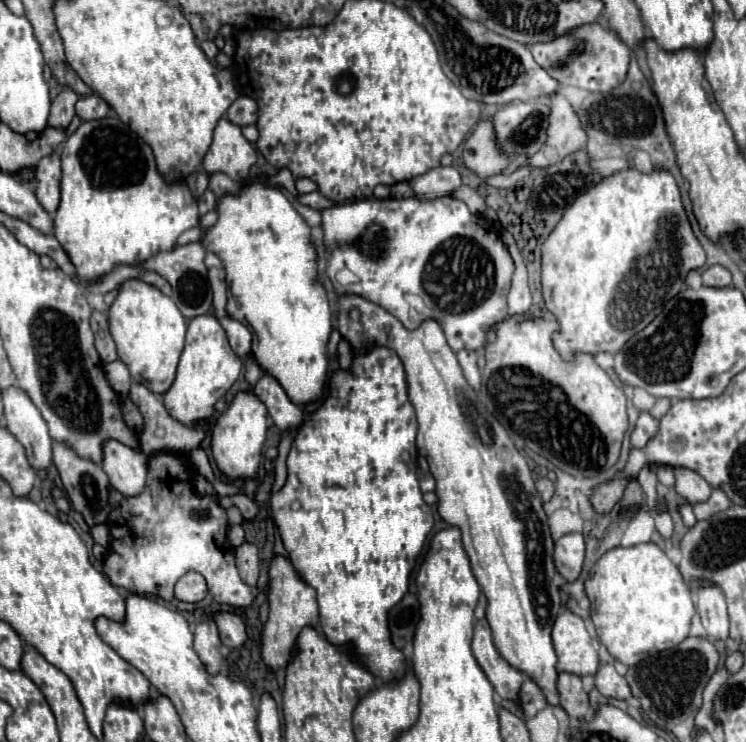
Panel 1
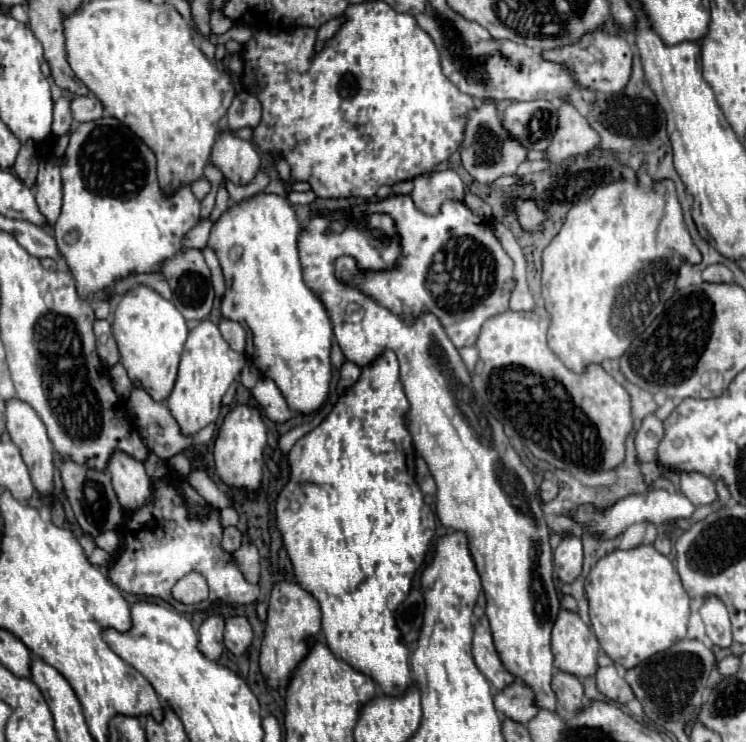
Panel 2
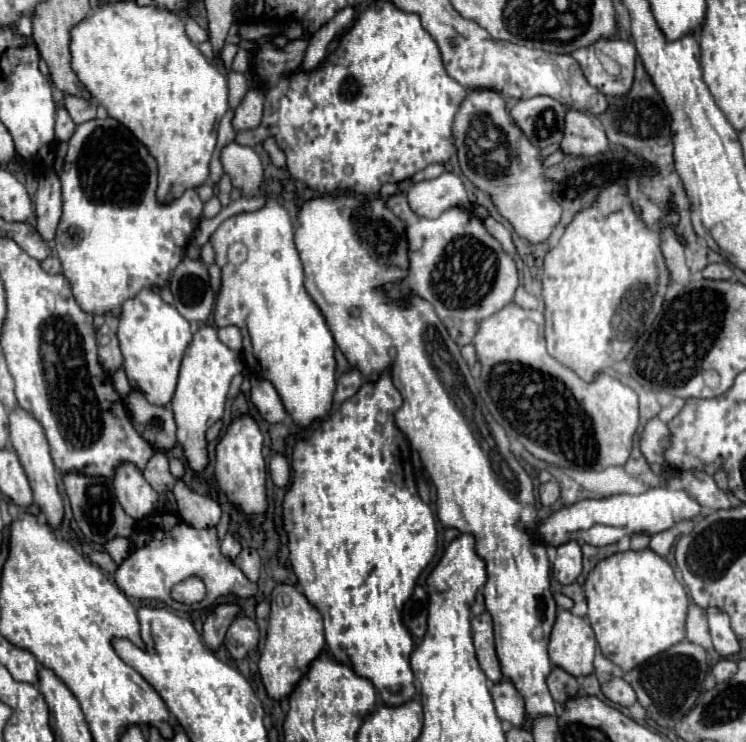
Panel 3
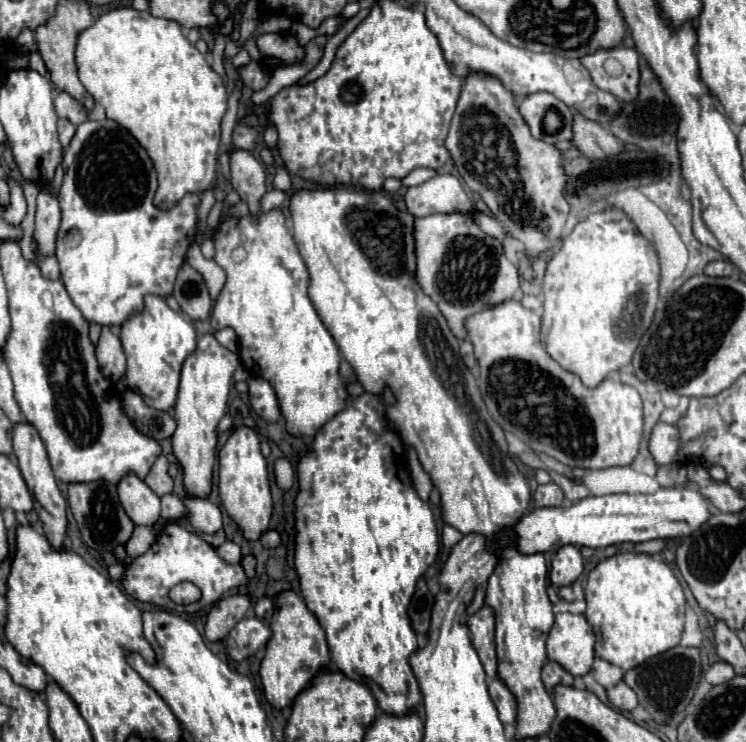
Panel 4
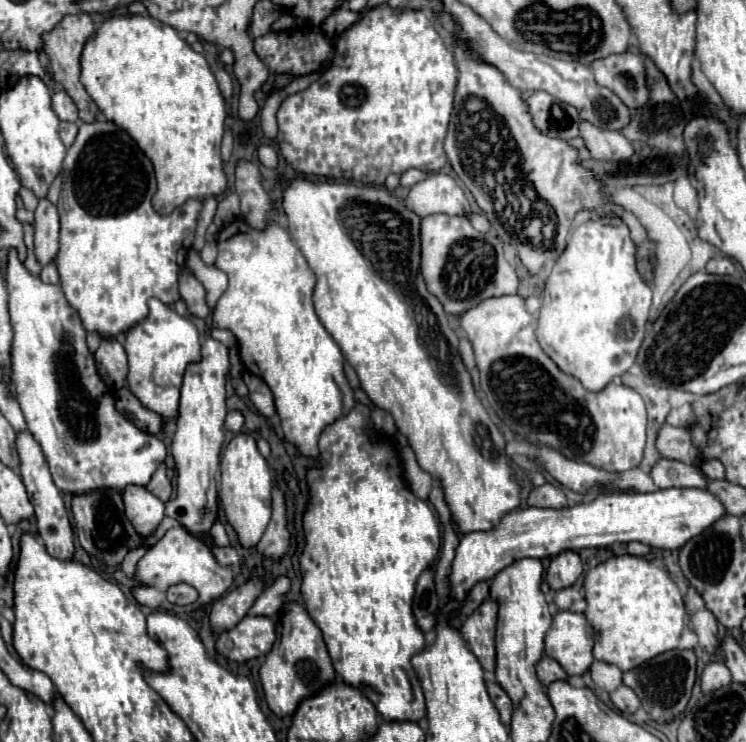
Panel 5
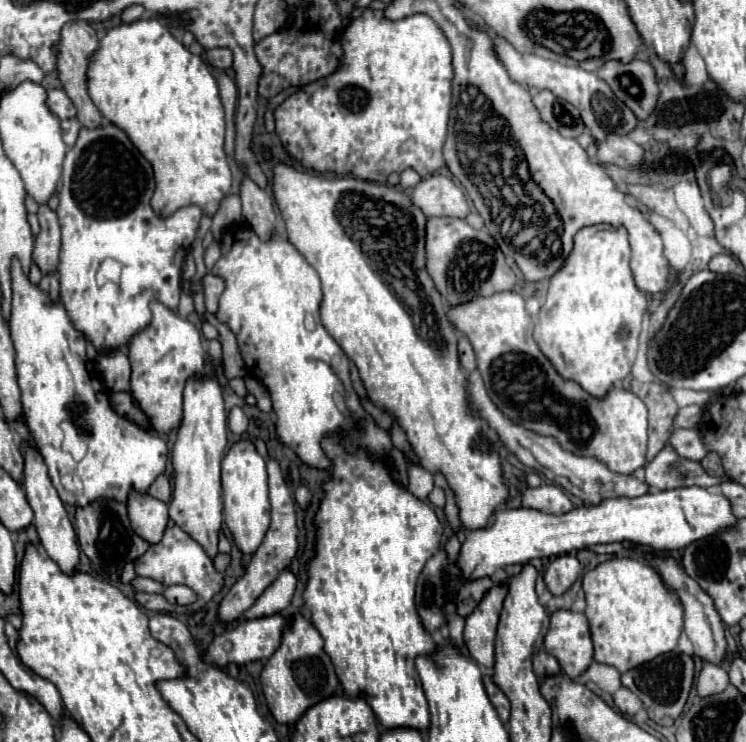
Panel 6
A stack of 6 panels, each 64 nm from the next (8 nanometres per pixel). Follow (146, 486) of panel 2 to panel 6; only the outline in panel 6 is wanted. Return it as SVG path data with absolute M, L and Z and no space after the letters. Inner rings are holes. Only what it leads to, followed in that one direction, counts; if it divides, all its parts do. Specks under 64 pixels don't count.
M134 490L128 494L126 506L132 530L150 544L160 542L168 522L168 506L150 494L140 494Z

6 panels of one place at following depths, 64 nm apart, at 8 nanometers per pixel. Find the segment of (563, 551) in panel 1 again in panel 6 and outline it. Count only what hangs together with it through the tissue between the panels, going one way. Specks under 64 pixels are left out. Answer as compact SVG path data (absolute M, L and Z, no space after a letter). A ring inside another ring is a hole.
M562 554L554 562L550 562L550 566L546 568L544 582L546 582L548 590L554 596L560 596L560 594L564 594L574 584L574 580L578 578L580 570L582 568L580 568L580 562L578 562L576 556Z

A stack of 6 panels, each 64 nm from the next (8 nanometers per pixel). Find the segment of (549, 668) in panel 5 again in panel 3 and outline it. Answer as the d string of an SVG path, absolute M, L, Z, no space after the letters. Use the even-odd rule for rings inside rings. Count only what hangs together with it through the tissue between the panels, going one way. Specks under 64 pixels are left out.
M552 668L550 676L548 676L548 688L552 692L552 698L558 704L566 704L572 698L578 698L578 682L572 674L564 672L562 668Z

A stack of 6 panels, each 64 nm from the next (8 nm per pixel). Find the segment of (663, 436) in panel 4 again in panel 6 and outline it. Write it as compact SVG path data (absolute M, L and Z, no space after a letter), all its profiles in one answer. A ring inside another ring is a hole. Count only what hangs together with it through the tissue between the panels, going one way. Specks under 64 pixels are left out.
M674 428L668 444L678 452L678 456L688 458L688 460L696 460L700 462L706 456L706 448L700 440L700 432L698 430L684 430L684 428Z

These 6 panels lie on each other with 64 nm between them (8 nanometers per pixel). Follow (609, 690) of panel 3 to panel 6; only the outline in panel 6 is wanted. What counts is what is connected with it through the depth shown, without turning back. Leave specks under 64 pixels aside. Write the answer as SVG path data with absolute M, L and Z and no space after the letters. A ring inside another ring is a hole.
M624 686L614 692L614 704L618 706L618 710L620 710L622 714L628 714L628 716L634 716L634 714L642 708L640 698L638 698L632 690L628 690L628 688L624 688Z

